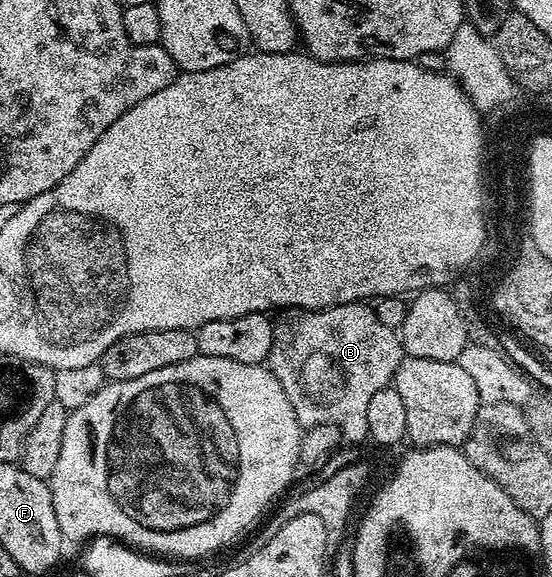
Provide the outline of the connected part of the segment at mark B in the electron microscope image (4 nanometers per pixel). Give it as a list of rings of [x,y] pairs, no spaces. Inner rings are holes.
[[[367,302],[318,310],[289,308],[280,311],[273,323],[273,346],[269,350],[266,363],[277,382],[281,382],[281,390],[285,390],[289,406],[293,406],[293,414],[297,414],[300,429],[332,424],[337,426],[337,430],[341,430],[344,441],[366,441],[368,434],[365,409],[369,407],[369,401],[373,399],[373,394],[377,394],[377,390],[388,387],[394,381],[397,366],[405,355],[400,333],[385,326],[385,322],[377,318],[374,307]]]

